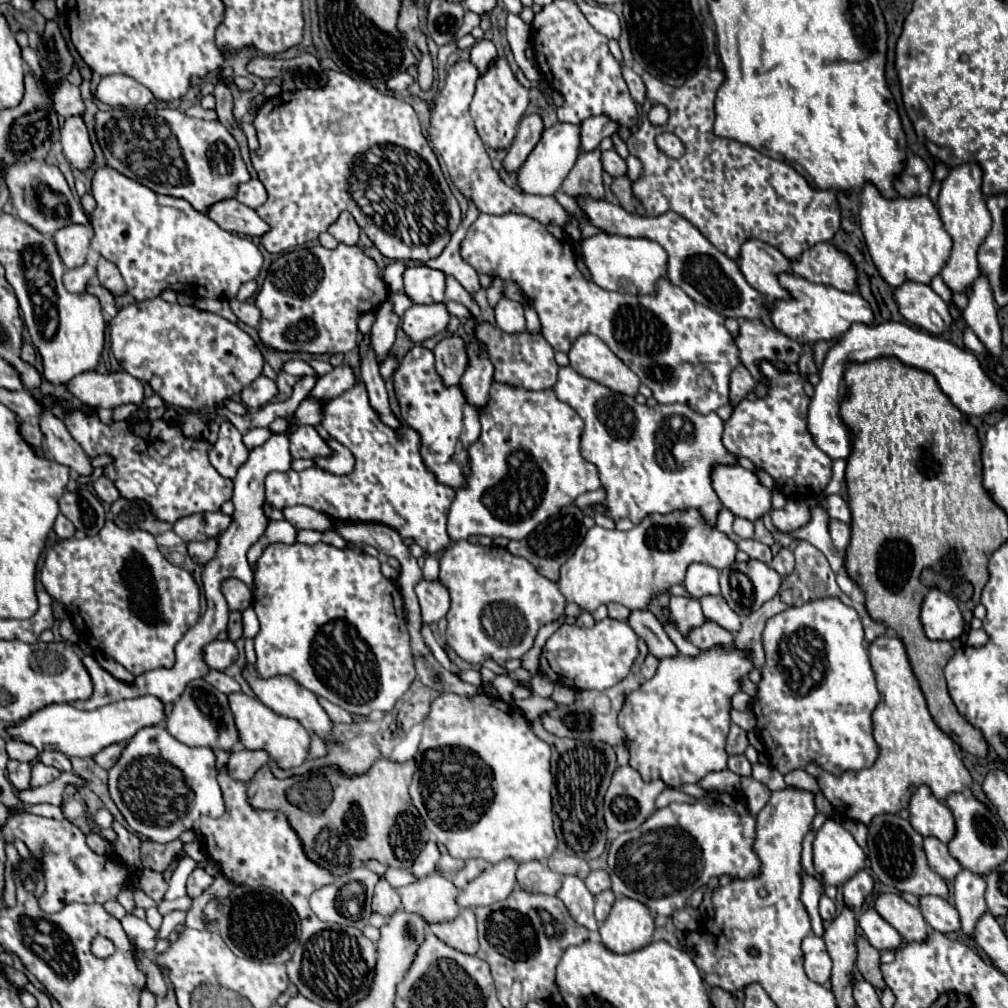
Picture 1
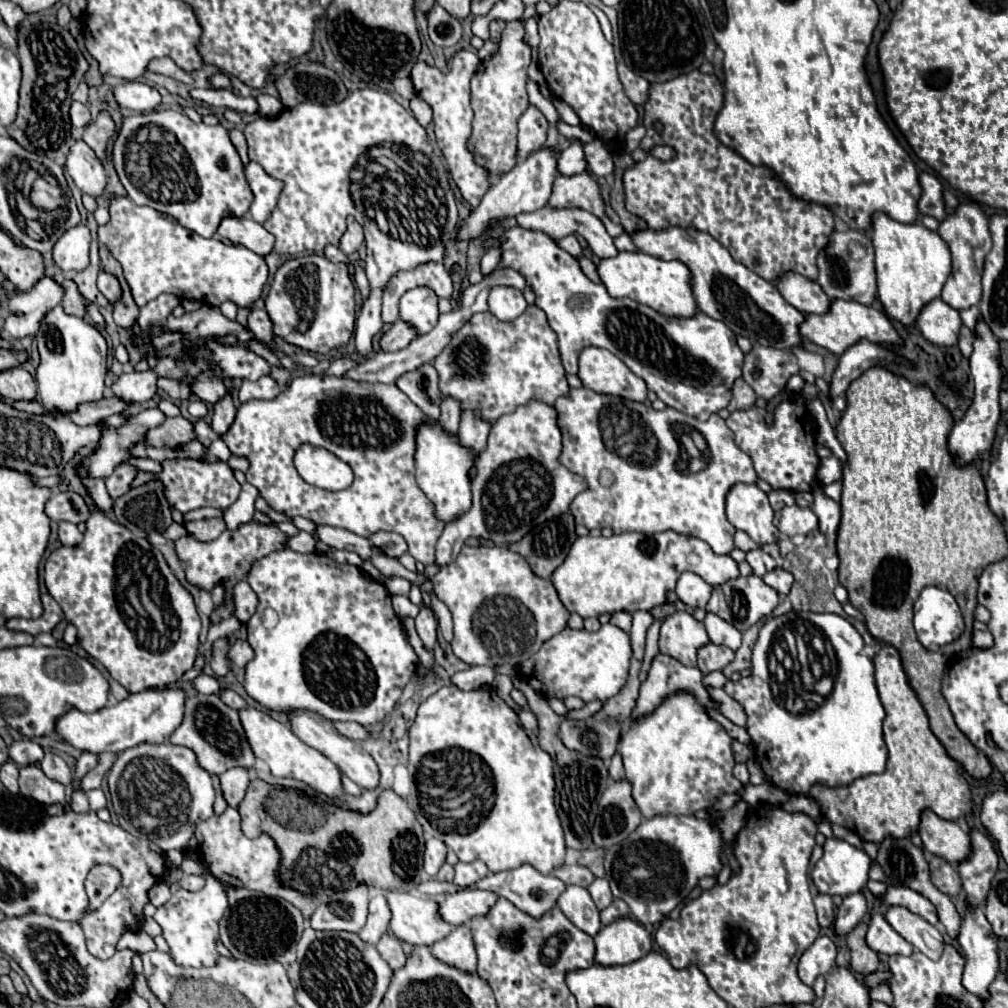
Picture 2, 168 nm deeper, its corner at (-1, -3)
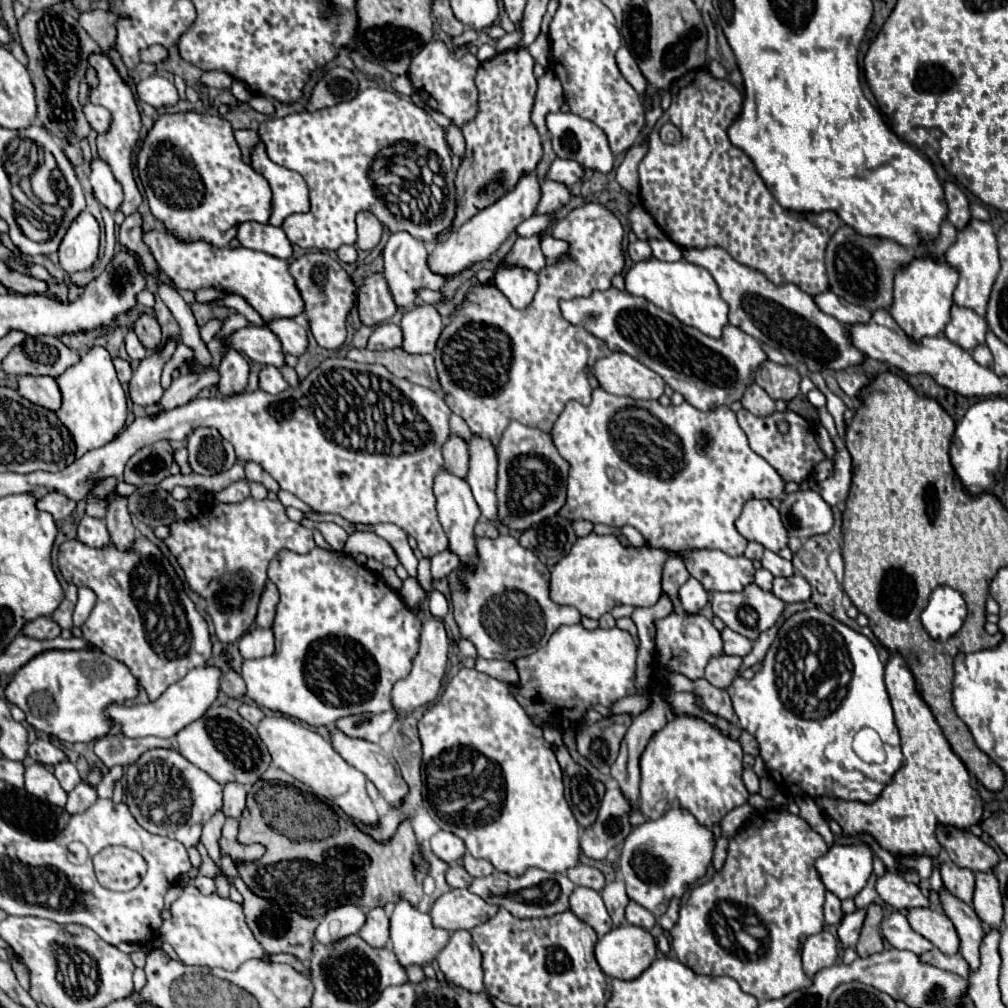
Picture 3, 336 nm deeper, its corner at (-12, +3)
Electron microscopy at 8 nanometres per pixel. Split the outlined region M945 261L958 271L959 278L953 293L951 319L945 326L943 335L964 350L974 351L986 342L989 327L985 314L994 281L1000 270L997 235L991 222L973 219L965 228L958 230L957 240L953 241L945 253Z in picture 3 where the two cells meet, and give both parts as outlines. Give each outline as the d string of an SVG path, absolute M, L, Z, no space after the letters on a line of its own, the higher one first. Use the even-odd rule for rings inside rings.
M973 219L965 228L958 230L957 240L945 253L945 261L958 271L959 276L953 293L953 304L969 308L978 316L985 317L991 290L1000 270L997 235L991 222Z
M952 305L951 319L943 332L951 342L966 351L974 351L986 342L987 332L989 327L985 317L978 316L969 308Z

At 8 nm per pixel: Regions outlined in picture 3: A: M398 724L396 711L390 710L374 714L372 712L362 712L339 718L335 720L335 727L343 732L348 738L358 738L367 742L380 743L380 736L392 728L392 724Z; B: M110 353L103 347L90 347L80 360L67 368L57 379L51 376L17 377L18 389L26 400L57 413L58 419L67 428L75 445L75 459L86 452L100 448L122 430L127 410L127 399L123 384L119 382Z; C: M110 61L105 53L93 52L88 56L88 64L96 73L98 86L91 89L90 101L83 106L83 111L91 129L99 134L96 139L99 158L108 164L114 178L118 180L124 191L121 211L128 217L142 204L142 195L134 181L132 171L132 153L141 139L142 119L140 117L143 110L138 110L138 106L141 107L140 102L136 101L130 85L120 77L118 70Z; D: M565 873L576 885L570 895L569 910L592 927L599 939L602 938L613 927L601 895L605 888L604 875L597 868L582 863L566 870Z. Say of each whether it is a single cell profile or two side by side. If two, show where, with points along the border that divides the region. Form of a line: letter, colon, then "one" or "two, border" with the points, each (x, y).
A: one
B: two, border (57, 379), (56, 383), (60, 392), (60, 406), (57, 412)
C: two, border (89, 102), (101, 105), (111, 115), (109, 128), (99, 135)
D: two, border (576, 887), (582, 885), (600, 892)

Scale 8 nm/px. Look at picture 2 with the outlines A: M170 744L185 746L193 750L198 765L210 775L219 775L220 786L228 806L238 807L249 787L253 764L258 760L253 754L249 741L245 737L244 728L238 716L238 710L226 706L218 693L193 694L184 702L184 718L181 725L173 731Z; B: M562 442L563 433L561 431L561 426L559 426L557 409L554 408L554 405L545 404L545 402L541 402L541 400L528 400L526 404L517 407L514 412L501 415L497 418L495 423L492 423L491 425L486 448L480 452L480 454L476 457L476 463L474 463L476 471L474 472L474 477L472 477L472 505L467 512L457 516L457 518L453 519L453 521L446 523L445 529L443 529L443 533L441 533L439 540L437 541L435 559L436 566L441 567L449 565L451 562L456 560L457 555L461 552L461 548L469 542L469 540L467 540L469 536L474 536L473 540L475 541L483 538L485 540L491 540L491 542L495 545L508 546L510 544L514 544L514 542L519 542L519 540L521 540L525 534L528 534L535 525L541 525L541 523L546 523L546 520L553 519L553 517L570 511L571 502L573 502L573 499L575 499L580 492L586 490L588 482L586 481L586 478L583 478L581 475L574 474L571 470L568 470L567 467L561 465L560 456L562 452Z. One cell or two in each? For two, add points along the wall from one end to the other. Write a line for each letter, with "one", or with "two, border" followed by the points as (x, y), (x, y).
A: two, border (251, 772), (247, 768), (236, 765), (219, 775)
B: one

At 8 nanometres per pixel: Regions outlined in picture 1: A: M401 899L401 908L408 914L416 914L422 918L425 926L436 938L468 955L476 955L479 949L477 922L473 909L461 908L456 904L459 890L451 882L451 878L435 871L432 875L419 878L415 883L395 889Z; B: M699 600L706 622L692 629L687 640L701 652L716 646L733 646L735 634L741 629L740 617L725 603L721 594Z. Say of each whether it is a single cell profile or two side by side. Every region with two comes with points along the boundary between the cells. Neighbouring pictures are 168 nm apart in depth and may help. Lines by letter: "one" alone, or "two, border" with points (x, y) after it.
A: two, border (461, 908), (458, 914), (450, 921), (435, 922), (428, 927)
B: two, border (706, 620), (712, 620), (734, 635)

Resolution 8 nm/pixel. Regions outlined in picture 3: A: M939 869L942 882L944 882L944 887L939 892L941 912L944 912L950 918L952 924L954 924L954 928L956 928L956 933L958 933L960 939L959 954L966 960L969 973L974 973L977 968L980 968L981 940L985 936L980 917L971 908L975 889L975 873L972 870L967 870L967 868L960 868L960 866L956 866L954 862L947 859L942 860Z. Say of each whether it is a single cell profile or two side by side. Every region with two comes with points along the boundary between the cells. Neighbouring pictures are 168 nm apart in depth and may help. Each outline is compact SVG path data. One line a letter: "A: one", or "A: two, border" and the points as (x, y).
A: two, border (943, 889), (947, 889), (955, 897), (970, 905)

